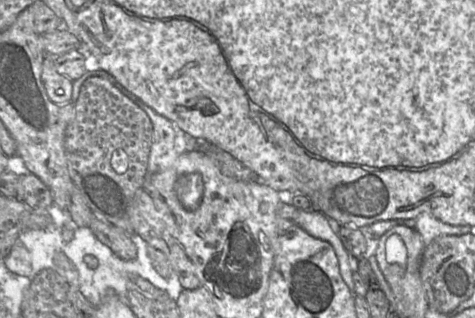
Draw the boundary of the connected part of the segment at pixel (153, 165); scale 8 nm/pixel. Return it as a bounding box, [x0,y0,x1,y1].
[72,69,207,176]

